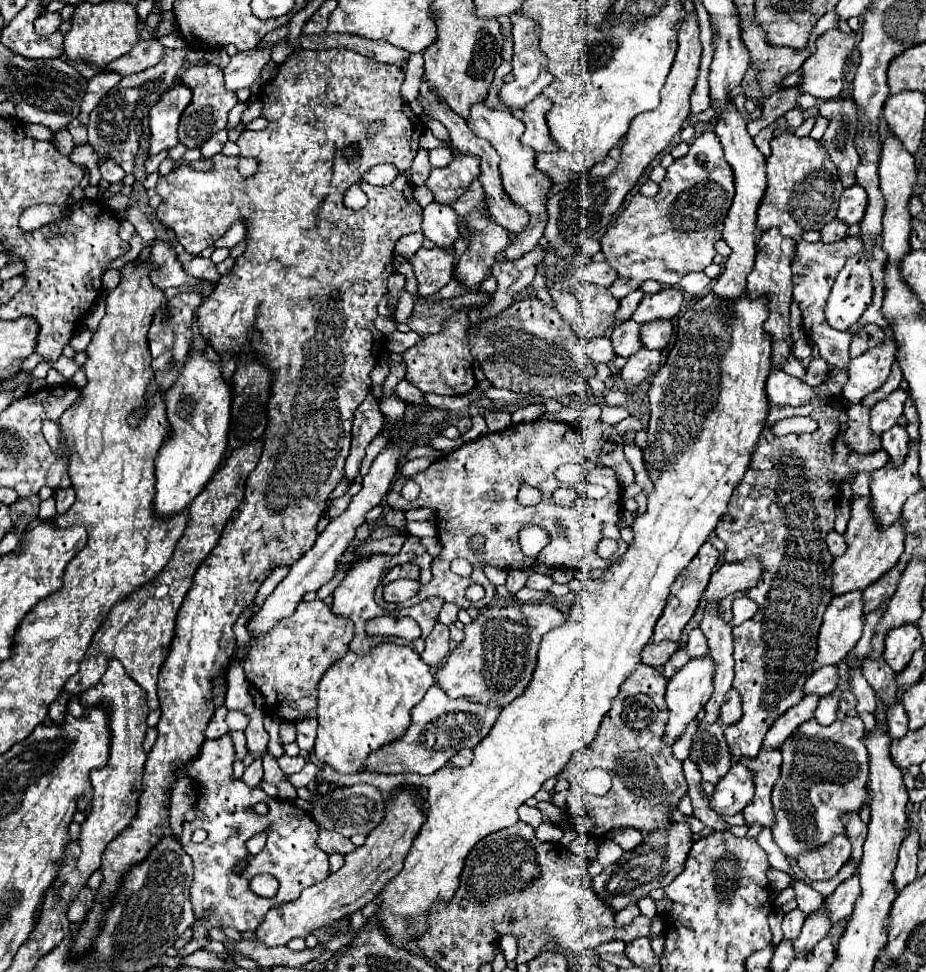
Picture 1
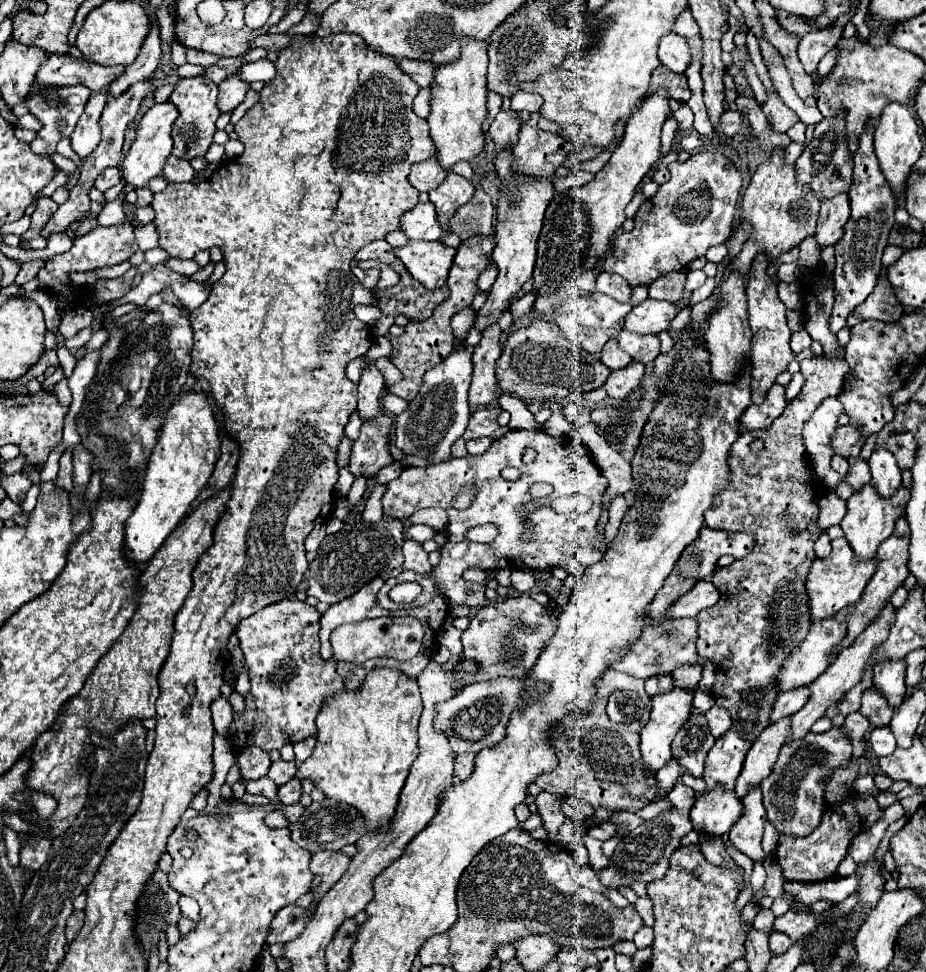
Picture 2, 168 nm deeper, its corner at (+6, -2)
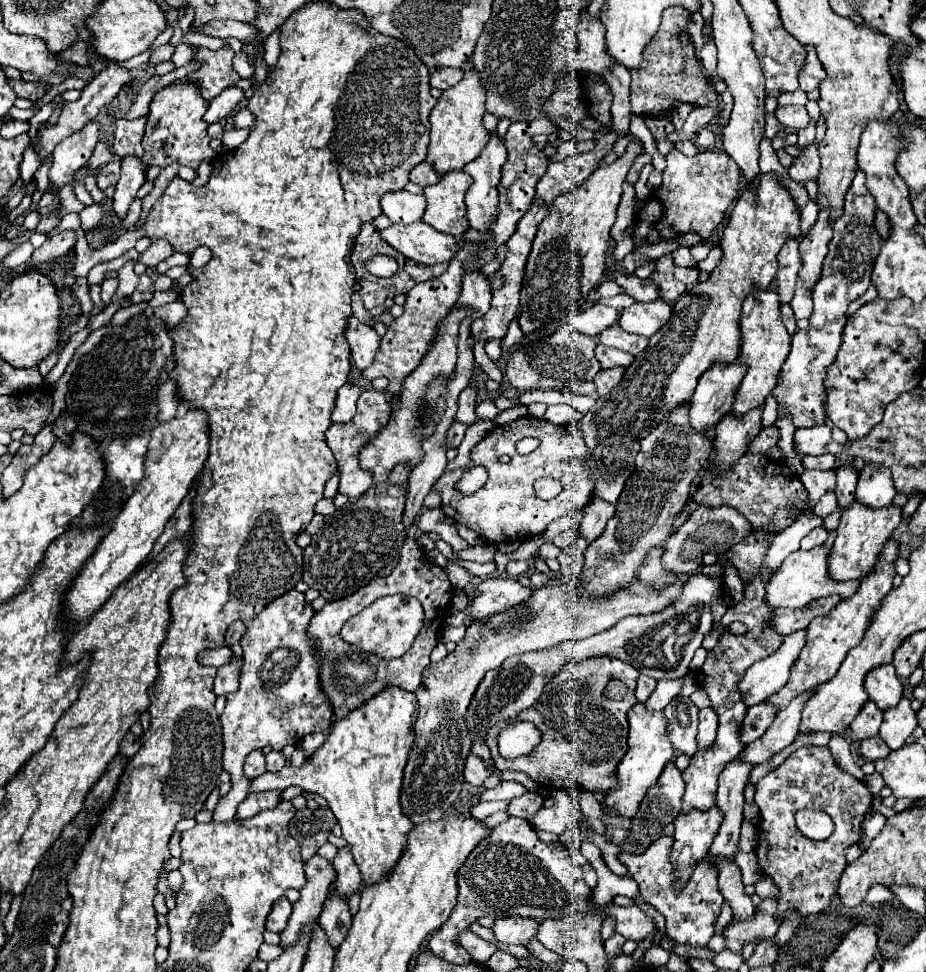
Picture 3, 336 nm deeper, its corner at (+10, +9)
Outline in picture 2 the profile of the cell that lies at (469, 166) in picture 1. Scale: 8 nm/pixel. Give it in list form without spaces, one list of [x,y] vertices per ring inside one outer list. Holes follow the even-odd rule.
[[[448,172],[444,182],[438,188],[430,190],[428,194],[430,194],[430,202],[436,206],[436,214],[438,214],[438,220],[442,222],[442,228],[446,228],[446,232],[450,232],[448,220],[454,216],[458,206],[466,204],[472,198],[474,186],[468,178]]]

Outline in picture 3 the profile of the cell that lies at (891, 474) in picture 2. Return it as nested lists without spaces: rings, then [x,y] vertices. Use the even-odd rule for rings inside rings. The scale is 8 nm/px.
[[[866,465],[862,469],[858,479],[858,489],[856,489],[858,503],[878,509],[878,507],[890,505],[894,495],[896,495],[896,489],[892,489],[892,477],[888,477],[888,473],[874,471],[872,465]]]

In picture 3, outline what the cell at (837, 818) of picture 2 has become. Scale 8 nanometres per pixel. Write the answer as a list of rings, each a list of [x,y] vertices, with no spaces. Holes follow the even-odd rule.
[[[808,745],[796,749],[778,769],[756,783],[754,803],[760,809],[758,865],[780,889],[776,899],[776,921],[782,923],[788,913],[808,917],[828,909],[832,897],[838,893],[842,871],[846,869],[846,849],[860,843],[862,821],[872,811],[872,793],[868,787],[844,773],[832,759],[828,747]],[[806,807],[824,811],[832,817],[836,829],[828,839],[812,841],[798,831],[794,815],[798,809]]]

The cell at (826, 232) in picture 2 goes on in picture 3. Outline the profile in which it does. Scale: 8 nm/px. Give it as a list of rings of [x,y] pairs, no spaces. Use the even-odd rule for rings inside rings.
[[[820,211],[816,225],[812,227],[812,231],[808,233],[808,237],[804,237],[800,241],[800,257],[802,257],[802,269],[798,273],[798,277],[804,283],[806,291],[812,291],[812,287],[816,285],[816,281],[820,279],[820,271],[822,271],[822,261],[828,253],[828,243],[832,239],[832,227],[828,221],[828,215],[824,211]]]

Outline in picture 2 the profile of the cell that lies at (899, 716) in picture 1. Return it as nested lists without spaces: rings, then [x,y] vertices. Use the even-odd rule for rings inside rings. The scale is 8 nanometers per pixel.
[[[890,726],[874,728],[870,738],[868,738],[868,744],[870,744],[870,750],[876,756],[888,756],[888,754],[892,754],[896,750],[896,738],[894,738]]]

